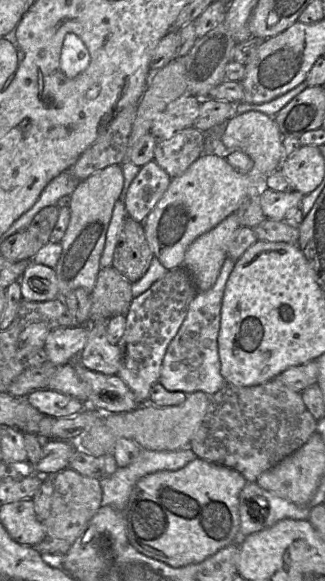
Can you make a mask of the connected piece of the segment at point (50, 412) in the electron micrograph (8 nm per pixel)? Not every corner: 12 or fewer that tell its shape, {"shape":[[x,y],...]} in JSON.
{"shape":[[48,388],[26,400],[42,414],[72,417],[82,401]]}

